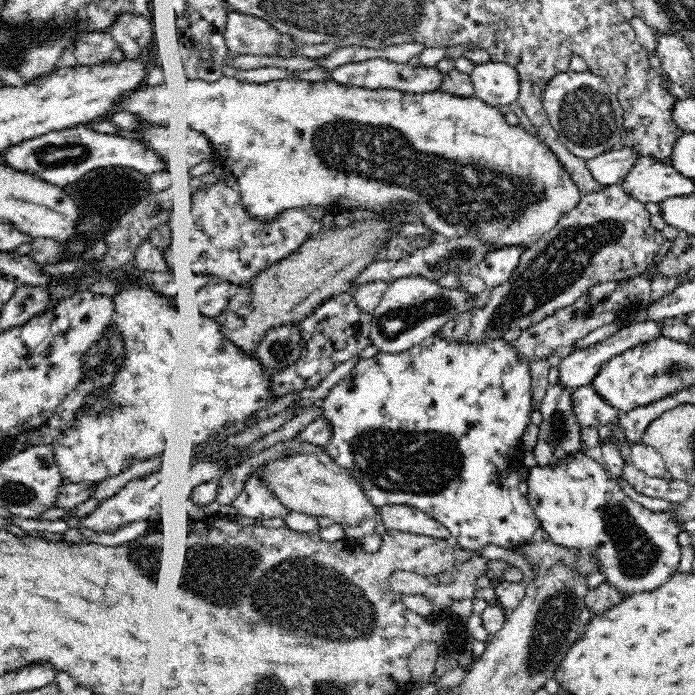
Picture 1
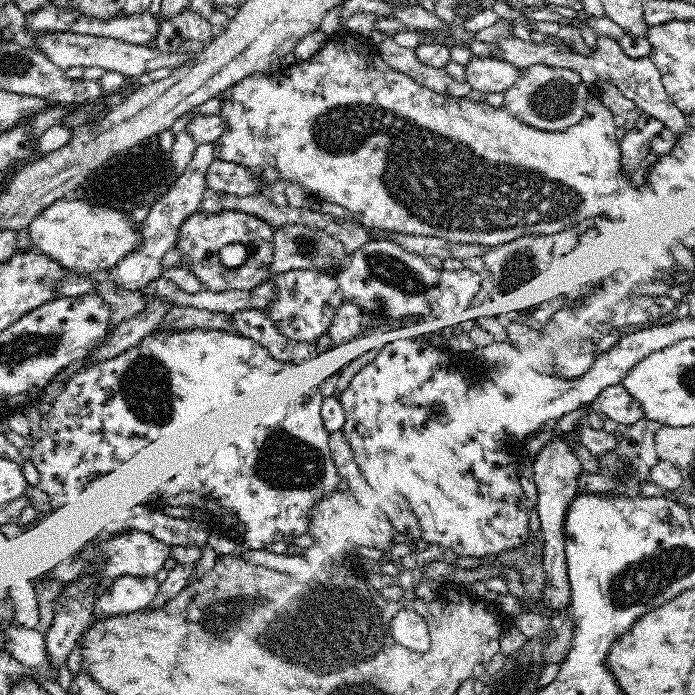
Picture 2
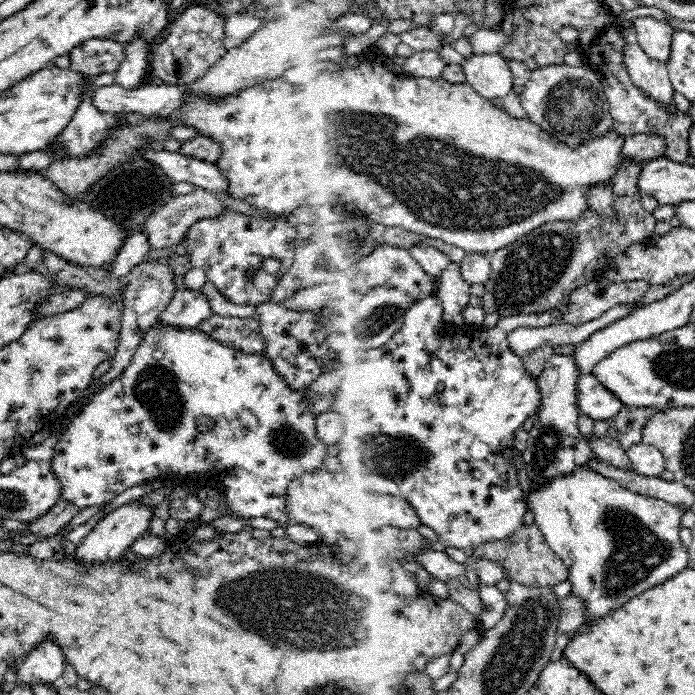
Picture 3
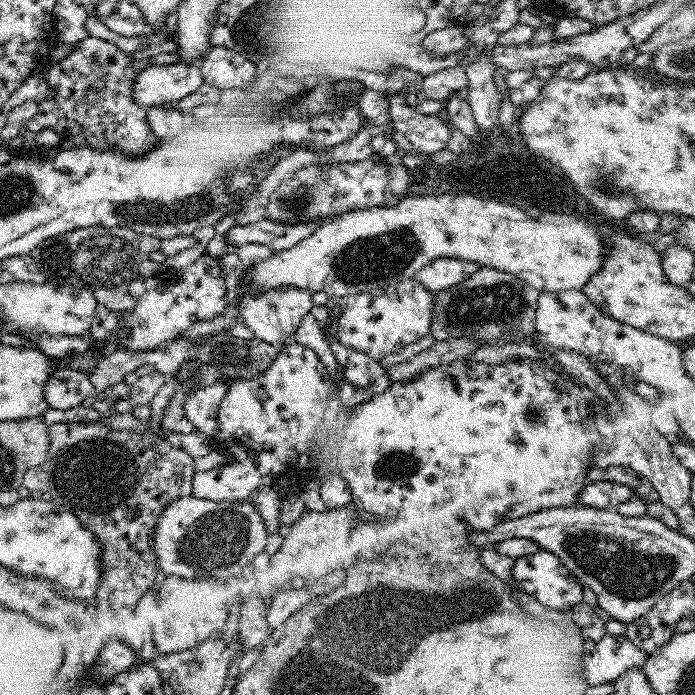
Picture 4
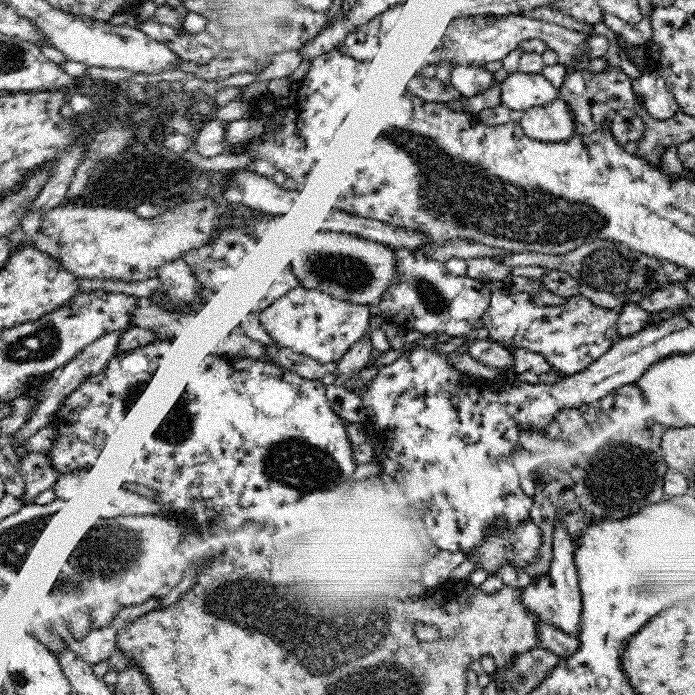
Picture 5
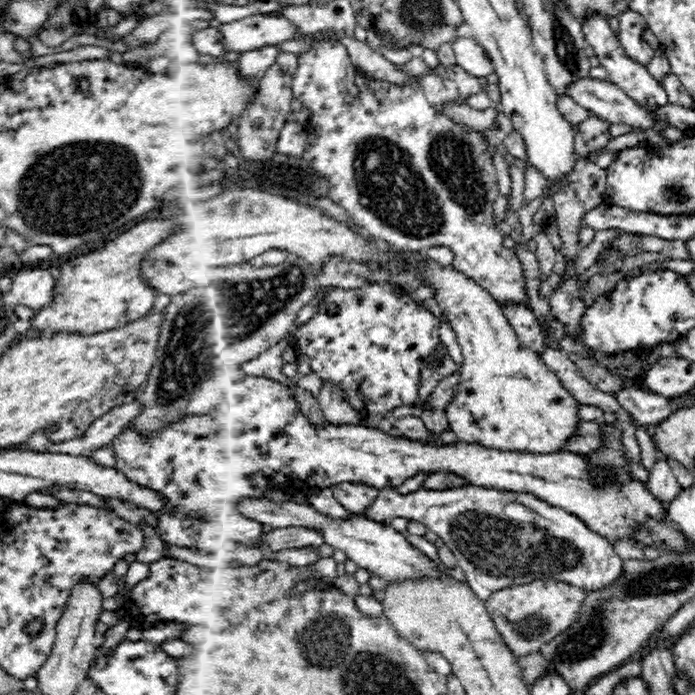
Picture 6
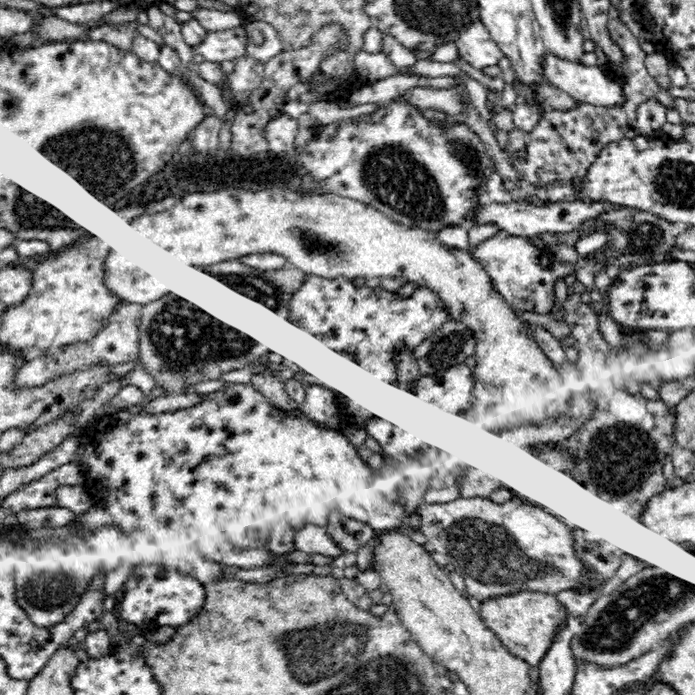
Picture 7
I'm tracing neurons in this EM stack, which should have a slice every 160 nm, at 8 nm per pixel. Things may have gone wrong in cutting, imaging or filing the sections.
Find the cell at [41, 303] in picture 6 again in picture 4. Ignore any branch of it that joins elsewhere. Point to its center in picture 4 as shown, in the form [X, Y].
[677, 263]

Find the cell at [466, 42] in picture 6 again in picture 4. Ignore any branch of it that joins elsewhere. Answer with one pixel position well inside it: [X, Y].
[224, 69]

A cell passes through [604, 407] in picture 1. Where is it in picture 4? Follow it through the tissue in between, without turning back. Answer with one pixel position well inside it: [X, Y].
[65, 388]

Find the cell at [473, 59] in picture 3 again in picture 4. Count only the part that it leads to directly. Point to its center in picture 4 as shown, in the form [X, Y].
[152, 87]

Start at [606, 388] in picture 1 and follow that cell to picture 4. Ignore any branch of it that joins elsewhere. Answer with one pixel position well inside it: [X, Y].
[1, 384]

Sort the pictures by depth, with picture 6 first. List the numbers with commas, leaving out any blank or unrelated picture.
6, 7, 4, 5, 2, 3, 1

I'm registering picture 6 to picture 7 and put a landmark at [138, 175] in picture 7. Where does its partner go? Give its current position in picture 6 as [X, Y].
[138, 194]

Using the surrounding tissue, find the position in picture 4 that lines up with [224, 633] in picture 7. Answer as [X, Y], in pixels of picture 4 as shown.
[461, 618]

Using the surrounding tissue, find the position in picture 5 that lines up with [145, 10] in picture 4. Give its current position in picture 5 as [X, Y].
[554, 17]

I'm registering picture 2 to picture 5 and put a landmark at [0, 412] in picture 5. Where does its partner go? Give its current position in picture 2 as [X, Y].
[5, 409]

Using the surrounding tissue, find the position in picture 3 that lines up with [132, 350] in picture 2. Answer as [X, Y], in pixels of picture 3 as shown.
[146, 364]

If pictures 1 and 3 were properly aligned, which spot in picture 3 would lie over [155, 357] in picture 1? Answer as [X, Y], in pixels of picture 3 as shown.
[166, 362]

